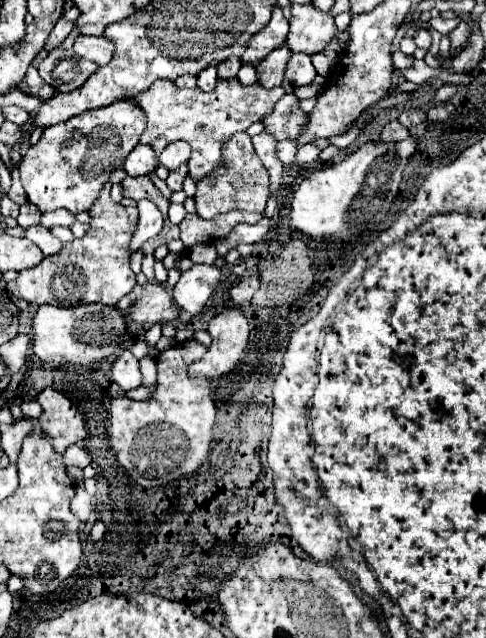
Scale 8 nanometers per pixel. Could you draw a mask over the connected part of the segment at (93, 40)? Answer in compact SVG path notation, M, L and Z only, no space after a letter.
M78 36L78 38L74 40L74 44L72 44L72 50L74 50L78 56L96 62L98 66L108 64L110 58L112 58L112 54L114 54L112 42L108 42L108 40L102 38L102 36Z

